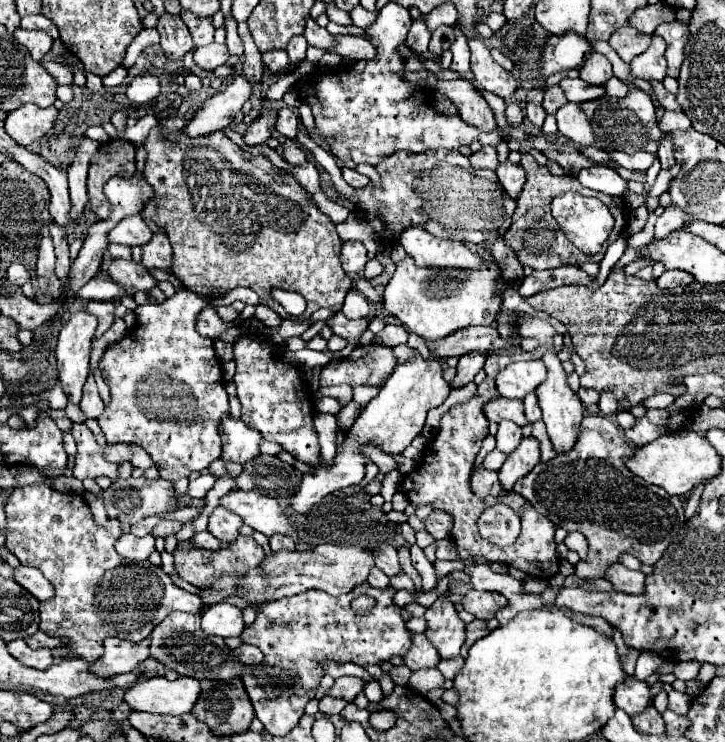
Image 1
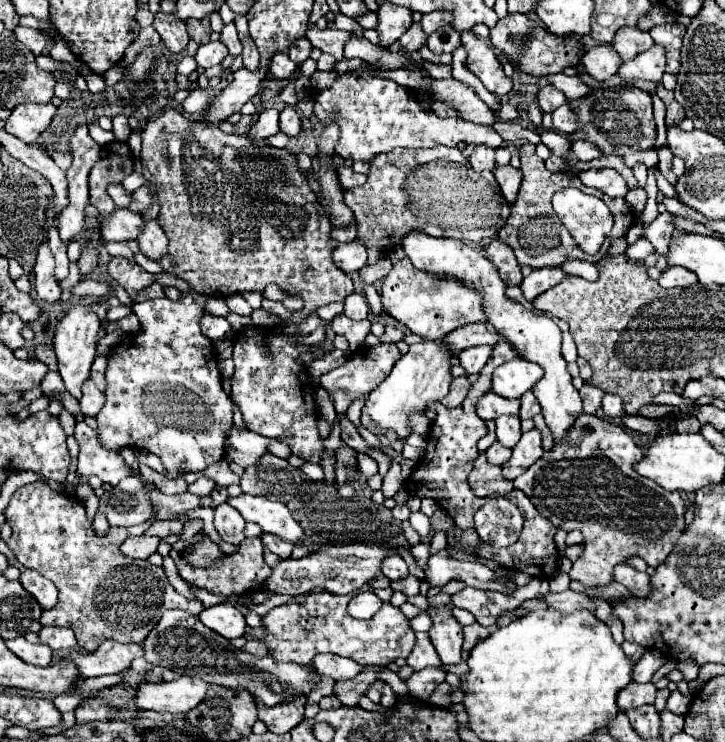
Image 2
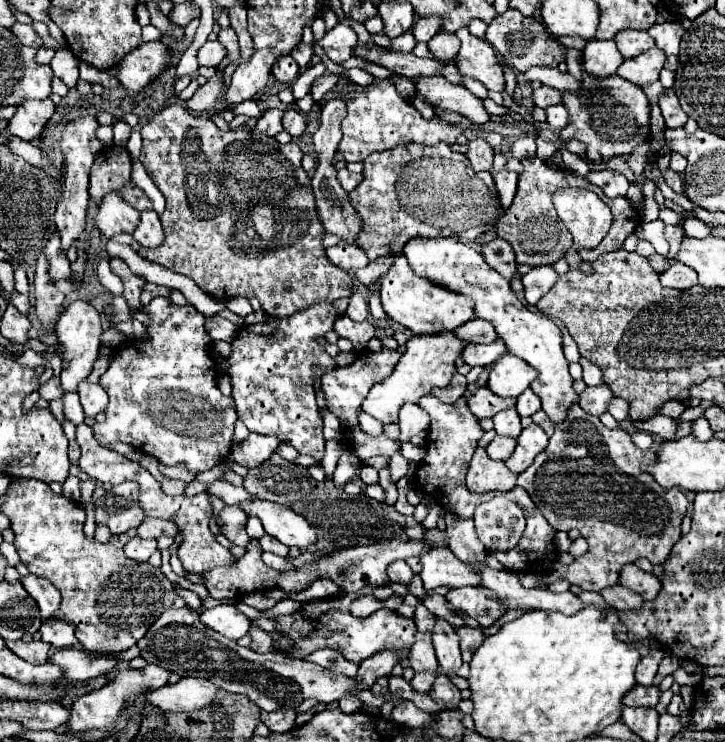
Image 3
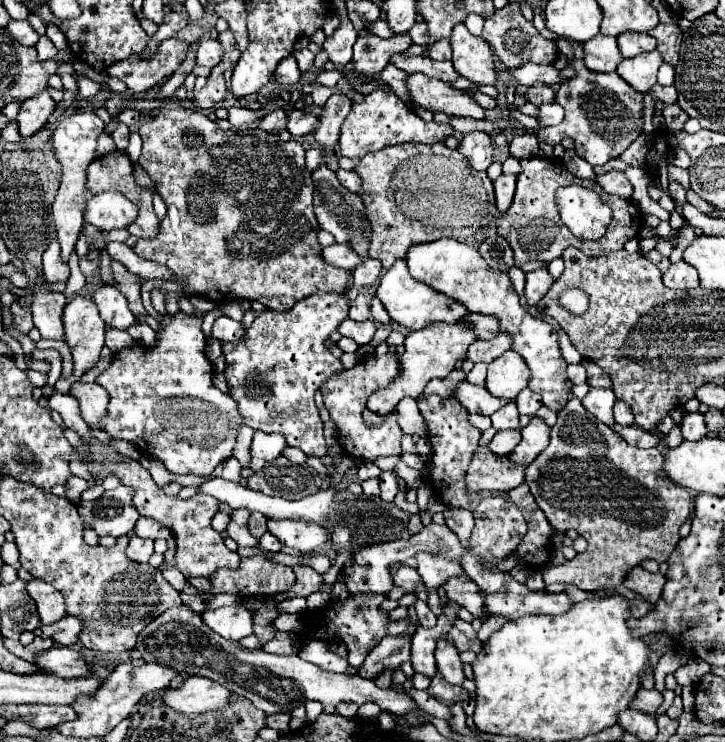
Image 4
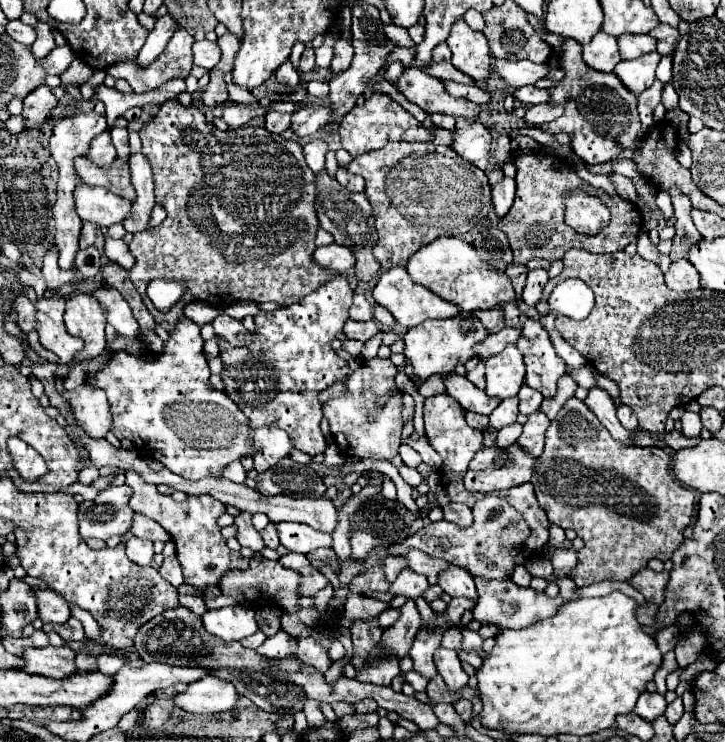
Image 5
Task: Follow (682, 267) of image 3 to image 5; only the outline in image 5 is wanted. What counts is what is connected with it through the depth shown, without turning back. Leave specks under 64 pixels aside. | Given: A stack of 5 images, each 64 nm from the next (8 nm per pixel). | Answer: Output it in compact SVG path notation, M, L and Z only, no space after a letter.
M682 258L672 262L670 270L666 272L666 284L676 292L690 292L700 288L700 276L696 268L690 264L690 260Z

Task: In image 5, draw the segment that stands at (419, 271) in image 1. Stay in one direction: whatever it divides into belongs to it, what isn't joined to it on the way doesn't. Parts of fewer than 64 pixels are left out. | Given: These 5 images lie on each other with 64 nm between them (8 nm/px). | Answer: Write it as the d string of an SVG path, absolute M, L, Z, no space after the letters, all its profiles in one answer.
M398 266L380 274L380 280L376 282L376 286L372 290L372 298L376 304L388 308L390 314L396 318L396 322L406 326L406 328L418 326L428 318L450 318L450 316L456 316L460 312L460 308L448 306L446 300L442 300L440 296L430 292L428 288L412 282L406 268L398 268Z

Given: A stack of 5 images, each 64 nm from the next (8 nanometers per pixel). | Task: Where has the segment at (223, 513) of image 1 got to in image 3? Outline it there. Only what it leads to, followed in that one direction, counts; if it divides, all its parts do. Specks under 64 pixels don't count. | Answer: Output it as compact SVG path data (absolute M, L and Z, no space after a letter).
M226 506L220 514L220 524L222 524L222 534L236 546L248 546L250 538L246 534L246 518L244 510L240 506Z

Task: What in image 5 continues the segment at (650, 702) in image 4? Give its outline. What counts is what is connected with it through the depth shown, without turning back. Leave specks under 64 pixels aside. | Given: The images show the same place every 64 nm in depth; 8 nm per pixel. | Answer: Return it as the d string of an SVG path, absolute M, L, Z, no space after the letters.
M644 692L644 694L638 698L634 712L636 712L638 716L642 716L644 720L652 722L654 718L658 718L658 716L664 714L666 706L668 706L666 698L660 696L658 692Z

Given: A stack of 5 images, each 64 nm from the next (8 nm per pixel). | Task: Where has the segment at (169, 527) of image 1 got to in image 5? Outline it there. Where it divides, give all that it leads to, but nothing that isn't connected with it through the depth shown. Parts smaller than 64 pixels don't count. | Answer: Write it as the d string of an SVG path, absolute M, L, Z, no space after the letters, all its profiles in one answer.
M134 514L130 532L132 532L134 536L138 536L138 538L148 538L148 540L152 540L152 542L156 542L156 540L162 540L162 542L170 540L170 534L168 534L158 522L146 518L144 514Z

